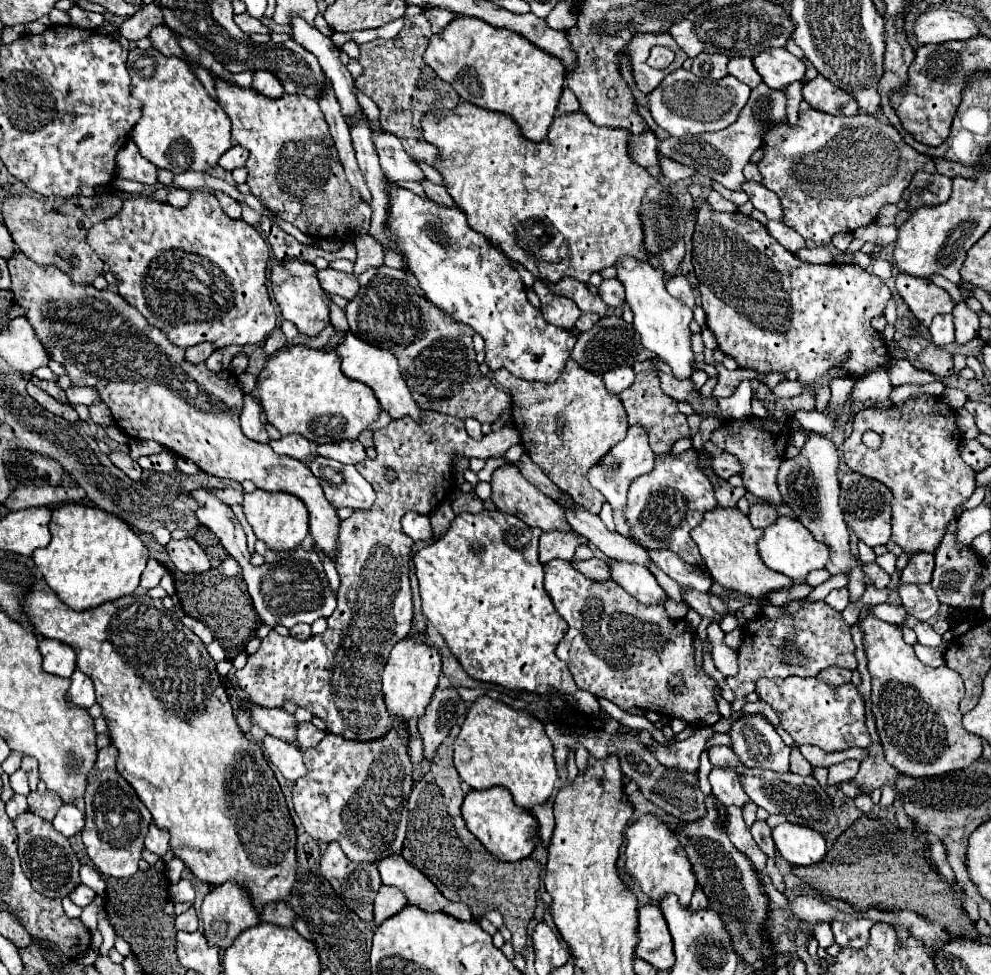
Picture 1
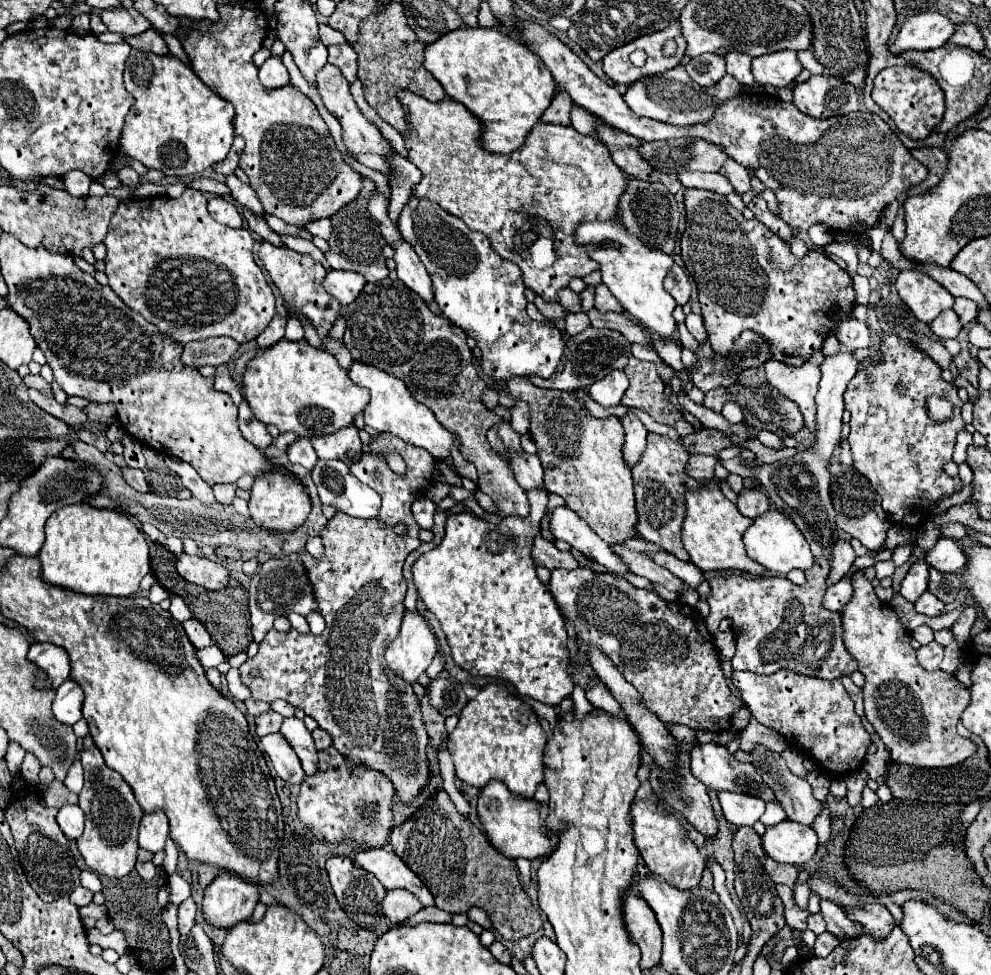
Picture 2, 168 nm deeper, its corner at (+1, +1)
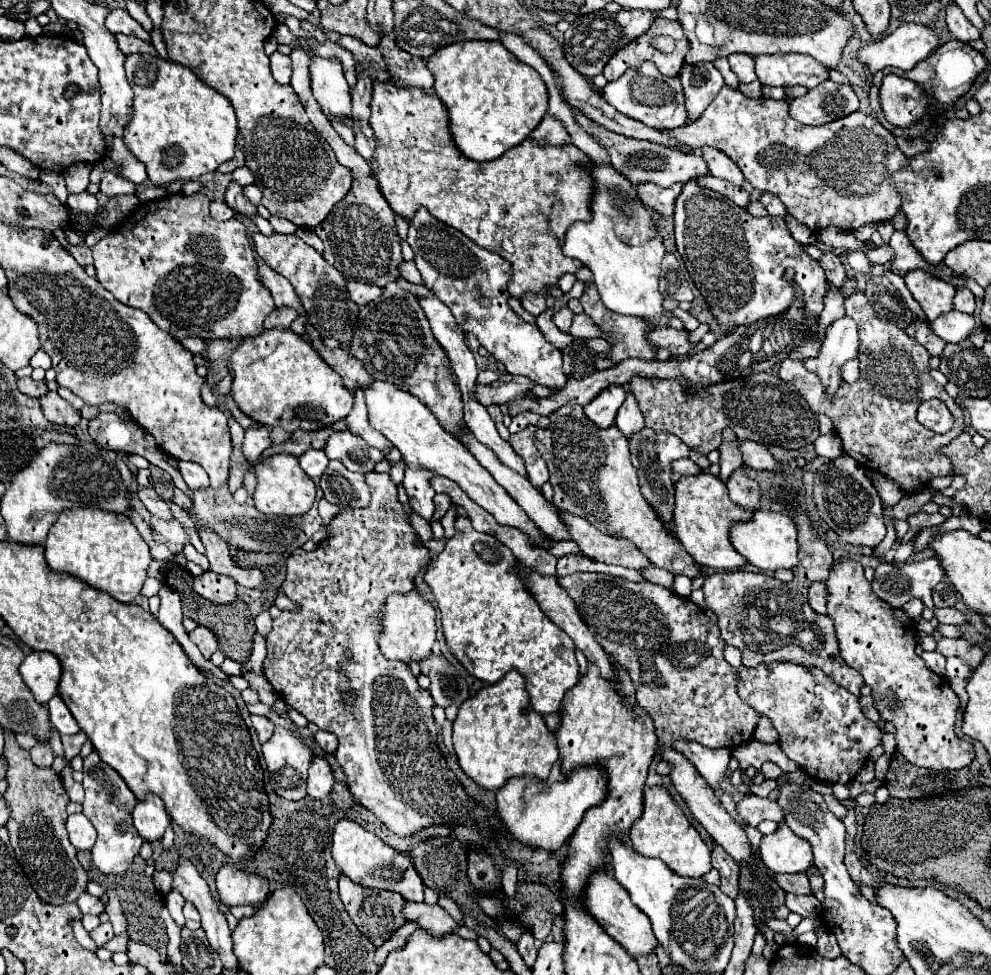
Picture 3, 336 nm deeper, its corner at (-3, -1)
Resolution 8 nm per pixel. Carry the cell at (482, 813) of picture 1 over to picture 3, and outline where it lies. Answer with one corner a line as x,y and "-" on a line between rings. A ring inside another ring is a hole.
578,767
560,783
546,783
532,777
508,779
508,783
498,791
498,815
504,821
504,827
516,835
520,843
530,847
544,847
546,851
558,851
562,843
574,833
580,825
584,811
604,801
608,793
608,775
600,767

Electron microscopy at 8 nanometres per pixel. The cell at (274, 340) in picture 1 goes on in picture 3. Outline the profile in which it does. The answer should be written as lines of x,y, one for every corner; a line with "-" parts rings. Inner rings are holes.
276,307
268,319
264,319
264,329
274,327
290,327
290,323
298,317
298,311
292,311
292,307

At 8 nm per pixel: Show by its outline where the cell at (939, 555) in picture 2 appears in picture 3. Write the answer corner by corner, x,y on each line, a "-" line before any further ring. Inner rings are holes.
930,557
930,559
924,559
924,561
906,561
902,565
896,565
896,563
880,563
874,569
874,579
870,581
870,585
872,585
872,591
878,595
878,599
886,601
892,607
902,607
910,599
922,599
924,607
934,609
932,589
944,577
946,577
946,573
940,567
940,561
936,557

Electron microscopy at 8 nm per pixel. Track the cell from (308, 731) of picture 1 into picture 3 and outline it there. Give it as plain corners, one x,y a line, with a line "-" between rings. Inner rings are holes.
318,731
318,733
314,735
314,739
316,739
316,743
318,743
326,753
334,753
336,747
338,747
336,735
332,735
332,733
328,733
328,731

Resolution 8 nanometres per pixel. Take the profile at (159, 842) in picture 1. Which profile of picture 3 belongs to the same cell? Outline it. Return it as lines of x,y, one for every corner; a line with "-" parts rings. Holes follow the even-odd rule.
148,793
142,801
136,803
132,811
134,827
146,841
156,841
164,835
164,829
170,825
168,813
164,809
164,803
158,795

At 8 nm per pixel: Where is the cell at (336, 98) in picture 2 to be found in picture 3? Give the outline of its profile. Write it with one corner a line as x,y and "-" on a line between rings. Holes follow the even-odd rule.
312,57
310,59
310,83
312,83
312,95
316,97
320,109
326,117
338,119
352,127
352,119
348,119
350,113
350,87
342,75
340,59
324,59
324,57

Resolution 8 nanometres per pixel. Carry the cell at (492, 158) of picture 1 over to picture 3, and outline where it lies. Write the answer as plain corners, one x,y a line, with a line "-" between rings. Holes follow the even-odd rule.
376,81
374,83
374,91
372,91
372,101
370,101
370,119
368,119
368,125
372,127
374,131
374,137
376,137
376,149
374,149
374,155
372,155
372,161
370,161
370,171
372,171
372,177
376,177
378,181
378,187
384,195
384,199
388,199
392,211
404,219
412,219
418,211
418,207
426,207
438,221
462,231
468,239
472,239
476,245
492,251
492,253
498,253
502,259
506,259
508,263
512,263
512,283
508,283
508,293
512,297
522,297
524,293
542,293
546,295
546,287
548,285
556,285
558,283
558,277
564,275
564,273
576,273
582,263
576,261
576,259
570,259
562,253
562,241
564,241
564,231
574,223
574,221
588,221
590,219
590,199
592,199
592,177
590,173
584,169
584,163
580,161
588,161
588,157
576,149
574,145
564,145
564,147
552,147
552,145
540,145
532,139
524,139
520,145
516,145
514,149
506,151
502,157
494,159
494,161
488,161
488,163
476,163
476,161
470,161
466,159
454,145
452,141
452,135
448,131
448,113
442,105
442,101
432,95
432,93
424,93
420,89
410,89
410,87
396,87
394,83
382,83
382,81

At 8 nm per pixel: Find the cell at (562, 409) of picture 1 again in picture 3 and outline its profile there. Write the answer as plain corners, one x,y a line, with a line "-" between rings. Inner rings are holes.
564,405
550,415
550,421
552,425
548,429
534,433
534,445
548,463
554,505
584,517
604,535
628,539
648,557
650,563
664,567
674,575
696,579
702,569
642,497
636,469
630,463
628,439
620,435
620,429
616,425
608,429
596,427
586,419
580,405

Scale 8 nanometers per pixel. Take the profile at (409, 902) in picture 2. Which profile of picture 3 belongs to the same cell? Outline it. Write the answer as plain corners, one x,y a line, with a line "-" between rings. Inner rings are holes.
408,901
404,905
404,917
408,921
414,921
420,929
428,931
434,937
450,935
458,925
440,905
428,905
428,903

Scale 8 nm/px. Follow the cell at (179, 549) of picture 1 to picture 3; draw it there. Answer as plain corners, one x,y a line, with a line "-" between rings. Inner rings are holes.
212,571
194,579
194,591
212,603
232,603
238,597
236,581

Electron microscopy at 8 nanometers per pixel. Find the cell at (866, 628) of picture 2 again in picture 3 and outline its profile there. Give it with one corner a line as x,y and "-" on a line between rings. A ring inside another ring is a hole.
840,559
830,567
830,577
824,581
826,591
828,591
828,617
834,621
836,629
836,639
840,647
842,659
856,669
862,677
864,683
870,685
872,689
872,699
882,715
882,719
892,721
896,725
896,745
898,751
910,761
912,765
926,767
926,769
936,769
936,771
946,771
946,769
962,769
972,763
974,759
974,747
968,741
962,741
954,733
954,721
956,721
956,711
960,707
960,701
956,693
950,689
948,681
944,677
938,677
932,673
922,657
914,653
916,649
916,639
914,639
914,621
904,615
902,609
894,609
888,603
880,601
872,589
870,581
864,577
860,561
854,559

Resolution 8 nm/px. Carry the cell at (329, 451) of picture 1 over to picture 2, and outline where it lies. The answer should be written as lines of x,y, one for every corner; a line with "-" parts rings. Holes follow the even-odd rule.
346,427
328,437
312,439
312,445
320,459
340,459
346,465
352,465
362,455
362,443
356,427

